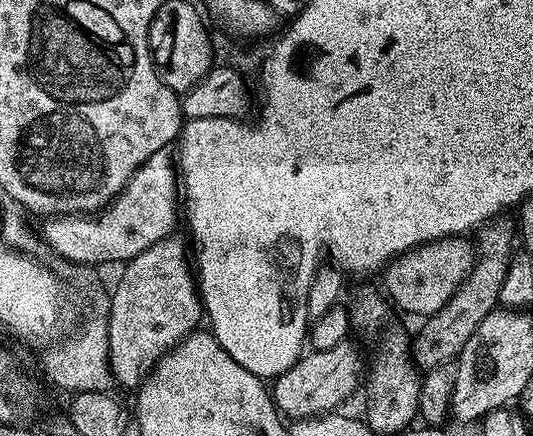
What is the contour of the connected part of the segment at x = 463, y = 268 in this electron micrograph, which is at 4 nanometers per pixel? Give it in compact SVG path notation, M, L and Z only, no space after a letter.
M452 235L449 239L424 243L421 247L411 247L404 254L397 255L383 268L385 287L383 290L393 304L396 302L402 310L409 311L412 315L420 315L419 317L436 315L438 309L442 309L442 305L450 301L458 285L462 285L475 259L473 240L462 235Z

